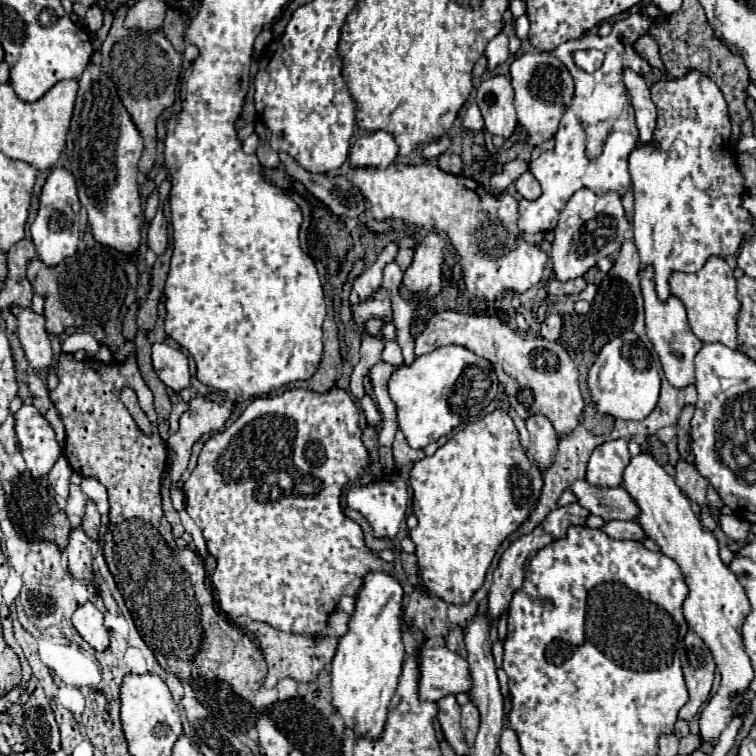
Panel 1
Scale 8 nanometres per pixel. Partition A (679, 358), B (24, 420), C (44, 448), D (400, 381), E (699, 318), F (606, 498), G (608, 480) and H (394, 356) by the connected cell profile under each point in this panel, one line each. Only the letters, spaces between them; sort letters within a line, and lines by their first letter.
A
B C
D
E
F
G
H

